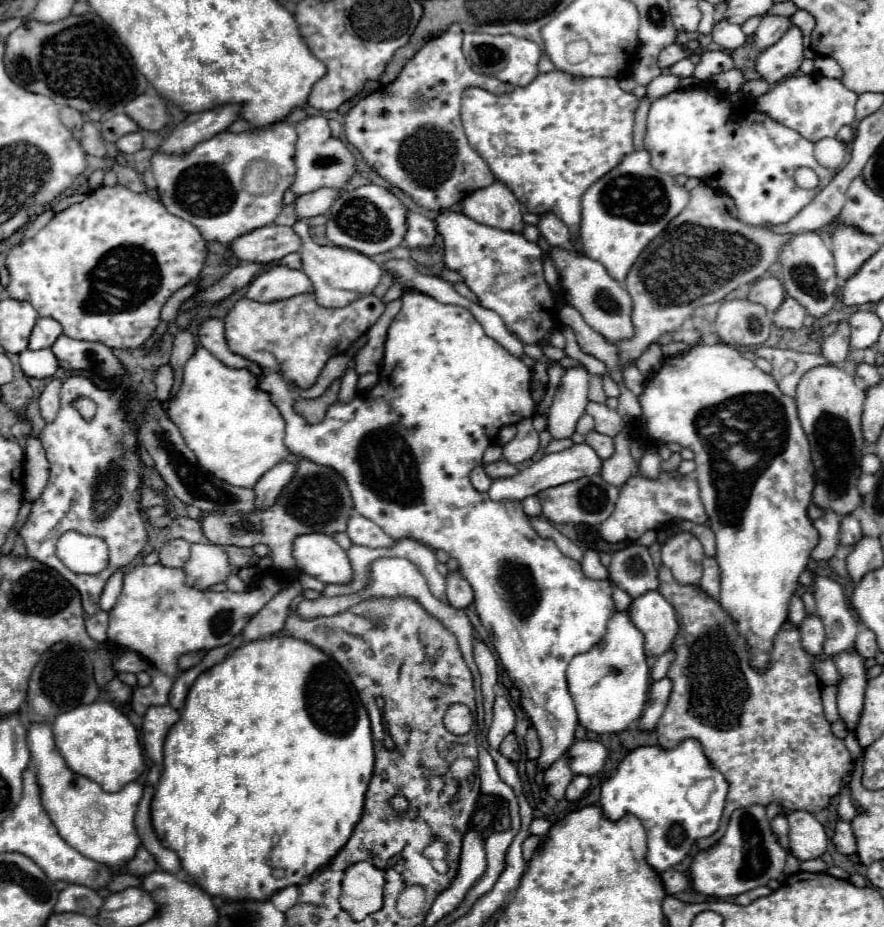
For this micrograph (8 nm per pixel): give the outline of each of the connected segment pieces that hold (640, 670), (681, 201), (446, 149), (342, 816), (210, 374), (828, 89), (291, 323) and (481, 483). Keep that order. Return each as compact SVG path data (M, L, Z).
M615 610L609 618L607 634L589 652L577 654L567 668L569 694L575 700L579 724L597 734L621 732L635 724L647 704L649 696L649 666L645 658L645 638L631 622L627 612Z
M647 150L623 156L611 172L599 178L583 194L583 220L579 234L581 252L601 262L611 278L623 282L641 250L689 204L689 196L691 192L677 184L673 176L653 168Z
M451 24L441 36L431 38L401 70L395 82L383 86L381 90L359 100L345 118L347 142L353 144L361 156L381 174L389 184L413 196L413 200L427 210L451 208L471 192L491 186L495 182L491 170L485 166L483 158L469 146L467 136L461 126L461 90L467 86L481 86L485 90L507 90L507 84L493 78L481 76L471 70L463 50L463 28L461 24Z
M267 638L253 640L237 650L233 650L223 662L205 670L197 682L191 686L187 694L185 708L181 712L181 720L175 722L165 740L165 764L163 774L155 786L155 796L151 802L151 818L155 834L161 844L173 852L177 852L185 874L209 896L219 896L223 900L269 900L275 892L287 886L299 886L313 872L329 864L337 852L349 840L355 824L363 812L363 798L373 774L373 740L371 740L371 724L367 710L363 708L357 690L353 688L349 676L343 668L333 662L325 652L301 642L297 638Z
M197 348L197 352L187 360L183 368L183 384L173 400L169 400L169 418L179 426L185 444L195 452L197 460L205 470L209 470L215 478L229 482L231 486L253 488L255 482L273 466L285 460L289 450L283 444L285 438L285 418L271 402L269 392L259 388L257 376L253 376L247 368L231 368L211 356L209 350Z
M805 74L805 76L789 76L779 84L775 84L767 94L755 100L755 110L799 132L809 142L819 142L823 138L835 136L841 126L855 122L855 102L857 94L847 90L841 84L841 80L831 80L821 74Z
M299 294L273 304L241 298L223 320L225 338L233 354L273 370L289 384L307 390L317 382L325 362L335 354L347 352L347 348L377 322L383 310L385 302L375 294L359 298L345 308L317 306L313 294Z
M481 464L481 466L477 466L477 468L473 470L473 474L471 474L471 482L473 482L473 486L475 486L477 490L487 492L487 490L489 490L489 486L491 486L491 482L493 482L493 478L491 478L491 476L487 476L485 466Z

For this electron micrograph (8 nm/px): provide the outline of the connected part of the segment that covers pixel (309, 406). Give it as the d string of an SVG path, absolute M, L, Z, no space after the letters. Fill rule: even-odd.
M335 380L327 392L315 400L297 400L295 402L295 412L299 416L303 416L307 420L307 424L317 424L325 418L325 412L331 404L337 402L337 392L339 392L339 386L341 386L341 380Z

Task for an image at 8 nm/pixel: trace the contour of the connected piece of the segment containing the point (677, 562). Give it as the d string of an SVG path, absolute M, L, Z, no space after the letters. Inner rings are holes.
M677 532L661 546L663 566L667 566L673 572L673 578L681 584L699 584L703 558L701 542L691 532Z

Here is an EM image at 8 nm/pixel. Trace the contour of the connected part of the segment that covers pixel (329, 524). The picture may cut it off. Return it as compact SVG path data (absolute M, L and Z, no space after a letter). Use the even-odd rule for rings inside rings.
M301 458L297 462L297 470L293 480L285 486L279 500L265 512L253 512L249 516L243 514L209 514L201 520L203 534L211 544L227 546L255 546L259 542L267 544L271 548L273 566L279 570L295 570L297 562L293 558L293 542L301 534L339 534L347 530L347 522L353 512L353 500L349 494L349 488L345 480L327 466L319 466L307 458Z

